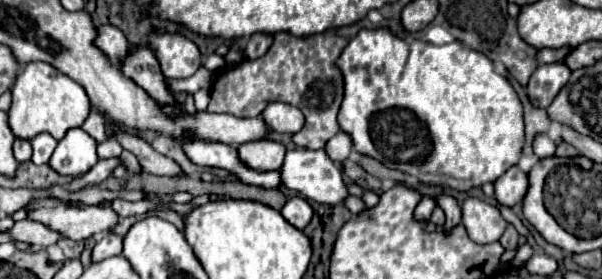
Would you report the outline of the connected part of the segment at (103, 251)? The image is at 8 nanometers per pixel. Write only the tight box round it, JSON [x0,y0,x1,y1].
[93,233,123,261]

